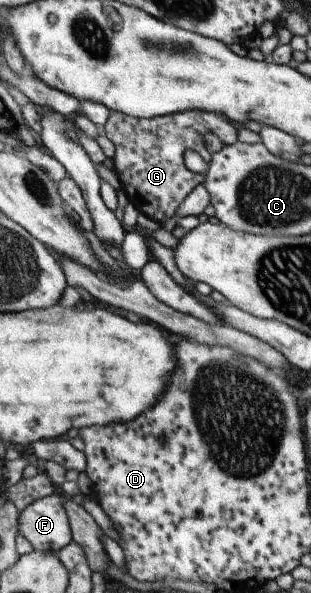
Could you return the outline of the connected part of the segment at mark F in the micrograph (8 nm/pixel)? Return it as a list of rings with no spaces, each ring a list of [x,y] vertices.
[[[57,490],[48,496],[35,500],[23,511],[18,511],[16,528],[18,533],[32,545],[33,550],[56,554],[71,541],[71,530],[63,507],[63,500],[64,495]]]

